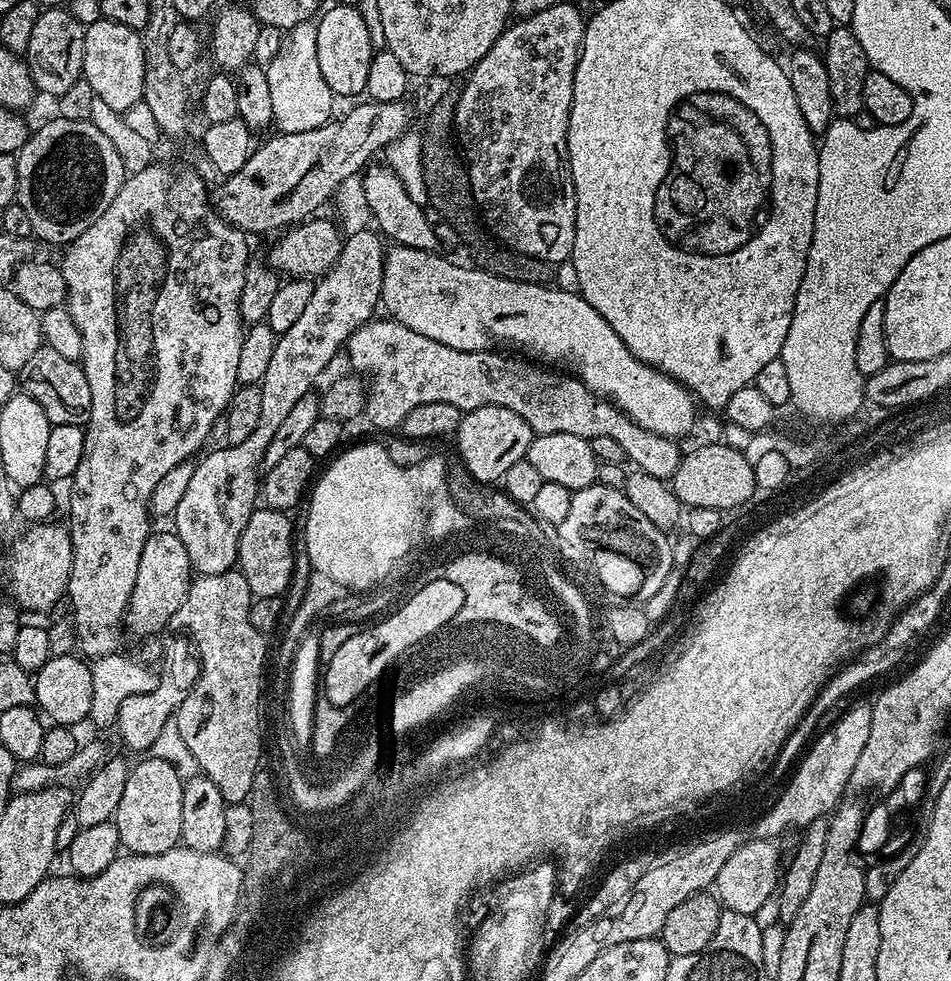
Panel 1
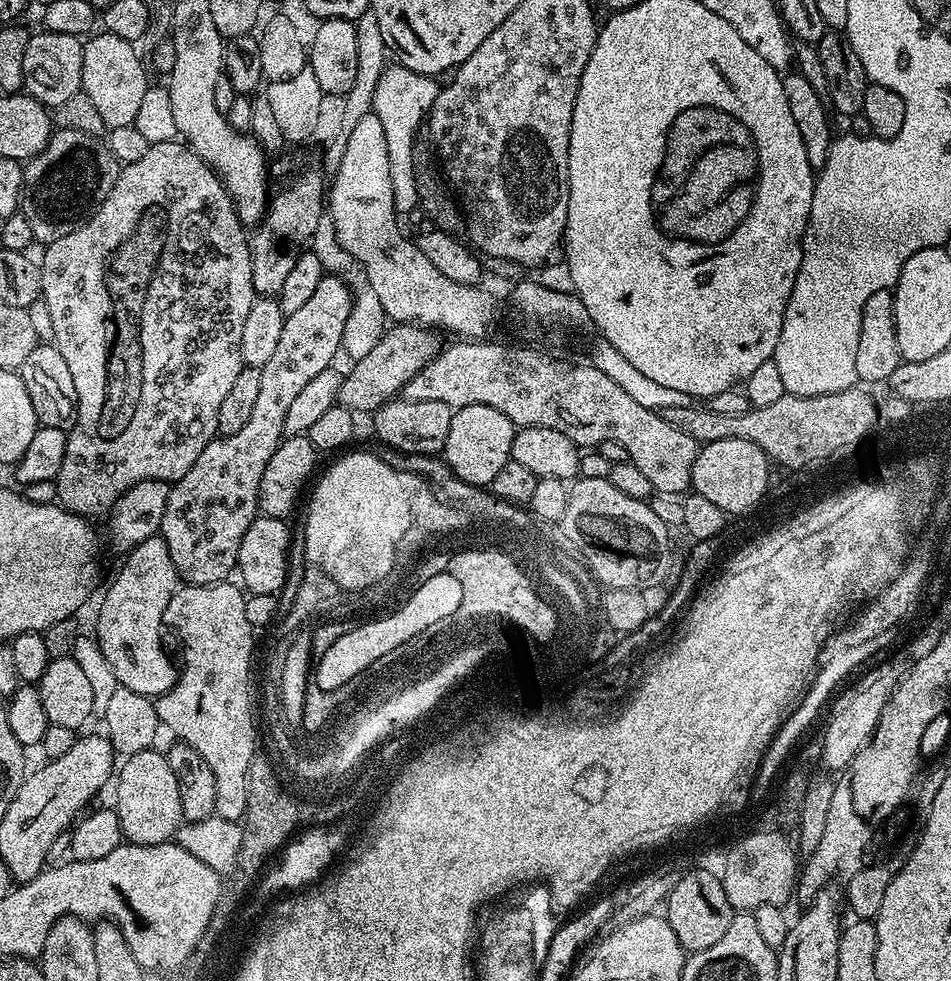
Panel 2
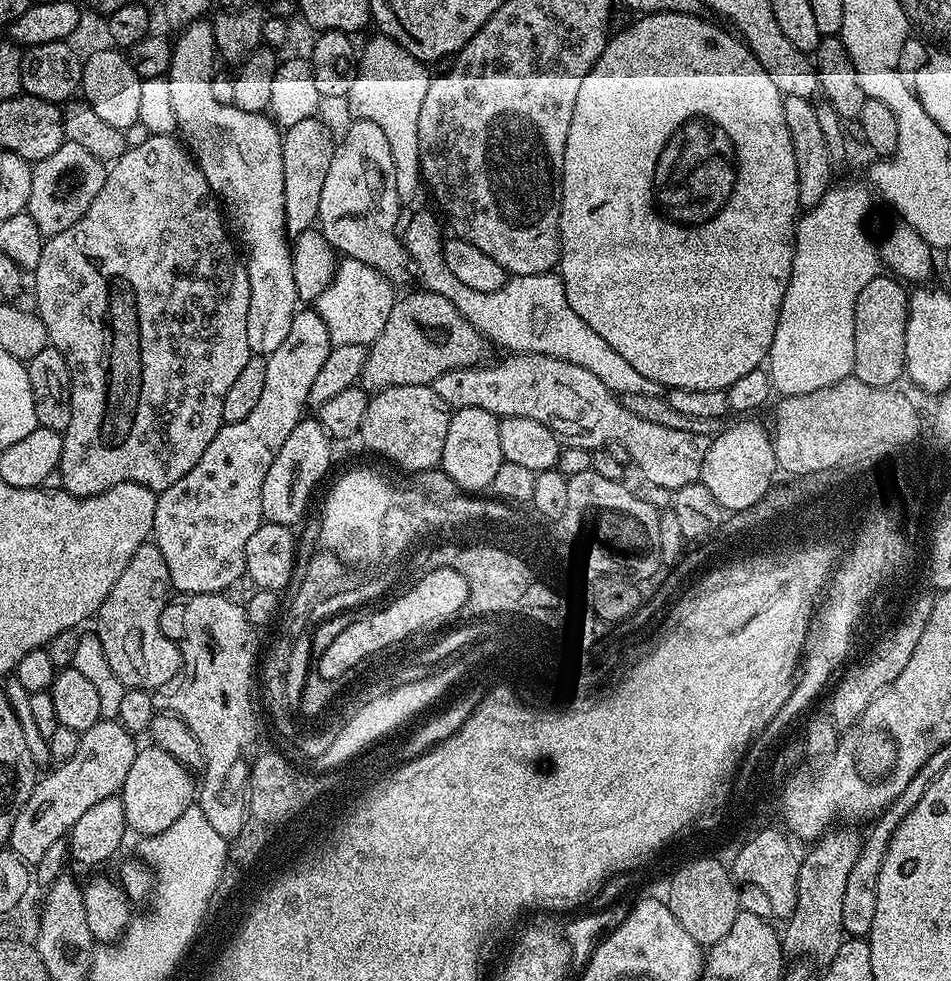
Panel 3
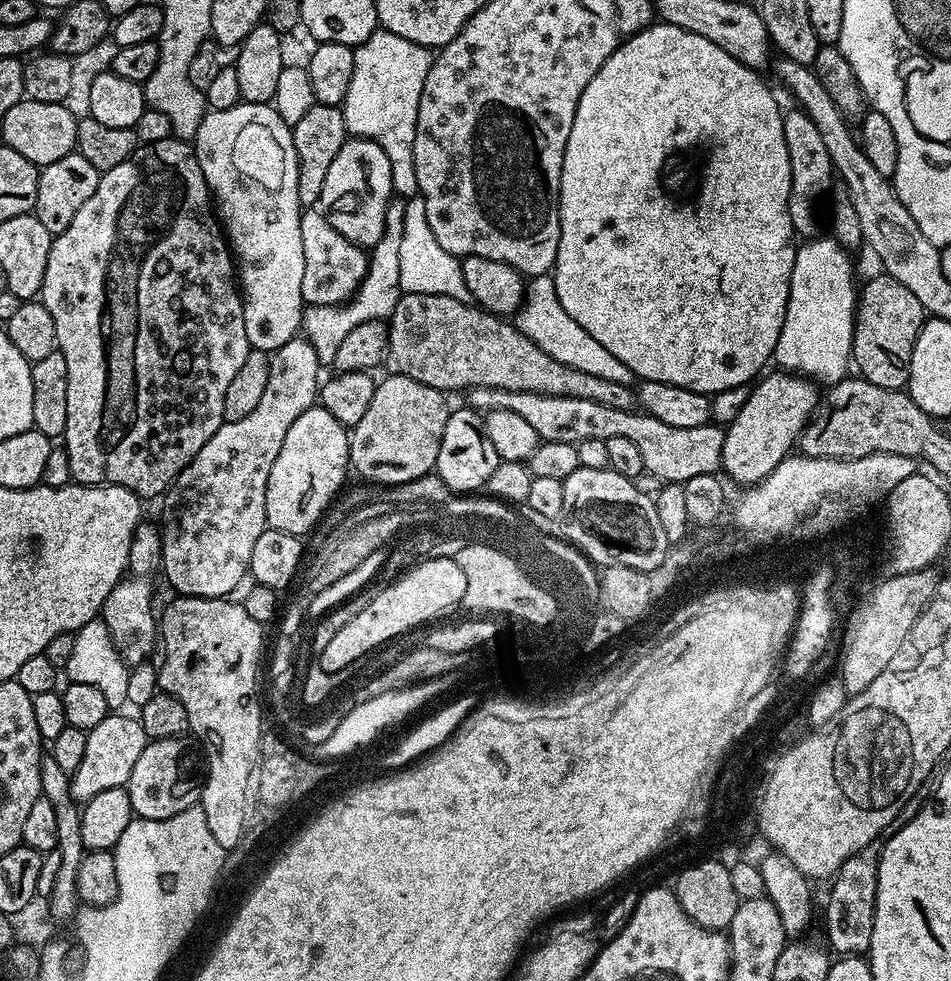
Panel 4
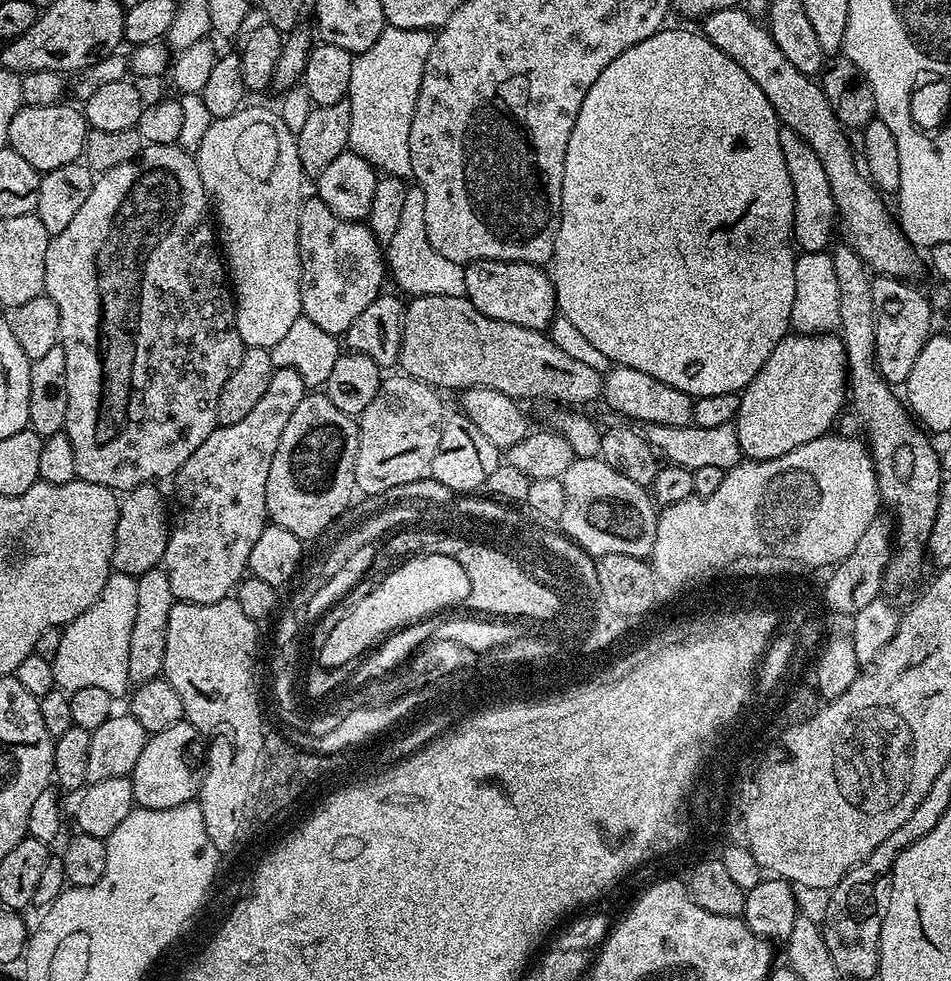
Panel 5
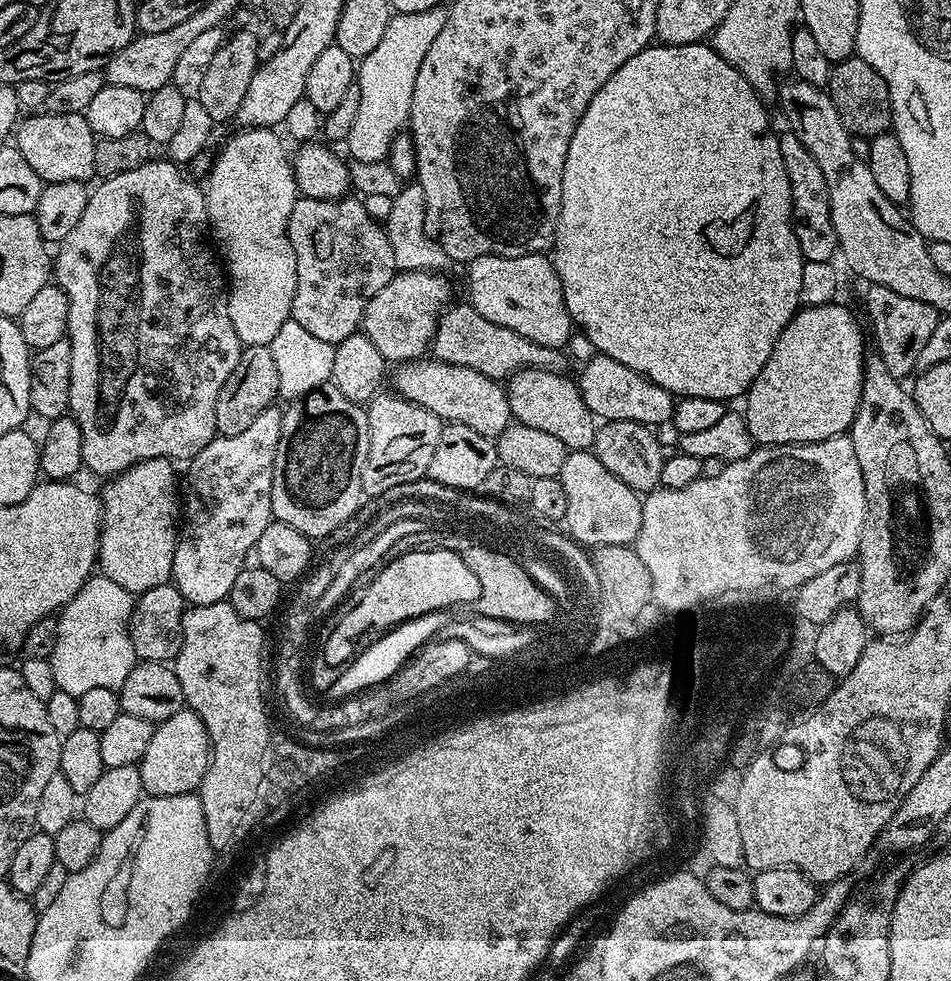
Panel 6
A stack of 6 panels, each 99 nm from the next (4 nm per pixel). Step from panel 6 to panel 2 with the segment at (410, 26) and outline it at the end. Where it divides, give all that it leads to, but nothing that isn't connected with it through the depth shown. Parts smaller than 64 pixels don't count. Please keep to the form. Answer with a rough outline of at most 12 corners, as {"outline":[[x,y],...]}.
{"outline":[[387,65],[370,103],[386,133],[394,206],[420,203],[418,133],[437,81]]}

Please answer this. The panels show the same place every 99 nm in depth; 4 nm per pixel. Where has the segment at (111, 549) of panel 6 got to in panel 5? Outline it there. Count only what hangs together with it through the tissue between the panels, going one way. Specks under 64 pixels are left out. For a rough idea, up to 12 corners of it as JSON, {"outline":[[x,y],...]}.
{"outline":[[155,483],[120,500],[112,567],[138,577],[164,559],[170,512]]}

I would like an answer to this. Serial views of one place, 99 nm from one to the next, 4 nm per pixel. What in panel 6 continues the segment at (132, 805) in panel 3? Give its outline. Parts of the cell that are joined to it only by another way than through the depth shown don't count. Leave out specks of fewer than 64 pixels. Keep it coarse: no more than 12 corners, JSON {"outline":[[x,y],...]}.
{"outline":[[187,706],[153,727],[138,765],[149,796],[195,793],[210,741]]}

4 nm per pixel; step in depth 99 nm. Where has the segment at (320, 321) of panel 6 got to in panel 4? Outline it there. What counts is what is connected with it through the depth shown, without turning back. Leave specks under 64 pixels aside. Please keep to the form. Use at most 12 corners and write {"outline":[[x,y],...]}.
{"outline":[[304,210],[305,305],[344,305],[369,253]]}

